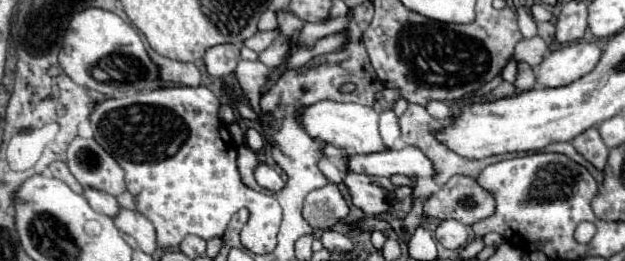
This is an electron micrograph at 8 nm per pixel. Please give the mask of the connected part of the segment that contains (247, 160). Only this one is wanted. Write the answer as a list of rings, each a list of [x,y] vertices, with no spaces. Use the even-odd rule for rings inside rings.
[[[239,147],[237,149],[237,167],[239,167],[239,175],[243,177],[243,183],[255,191],[263,191],[257,183],[255,183],[255,177],[253,177],[253,171],[255,167],[259,165],[255,153],[249,149],[249,147]]]

